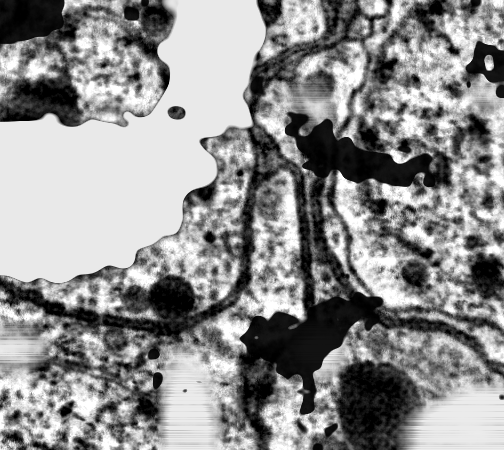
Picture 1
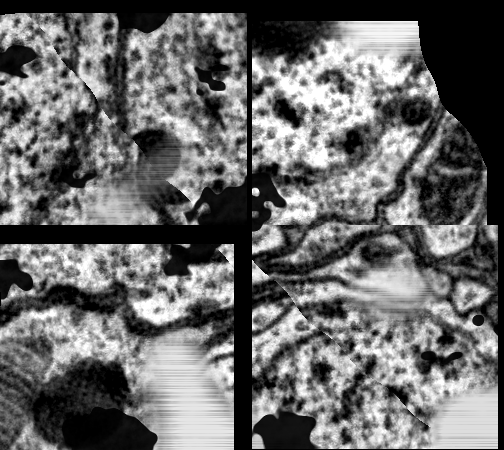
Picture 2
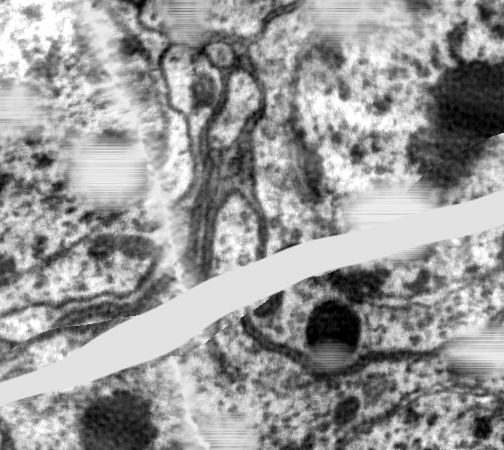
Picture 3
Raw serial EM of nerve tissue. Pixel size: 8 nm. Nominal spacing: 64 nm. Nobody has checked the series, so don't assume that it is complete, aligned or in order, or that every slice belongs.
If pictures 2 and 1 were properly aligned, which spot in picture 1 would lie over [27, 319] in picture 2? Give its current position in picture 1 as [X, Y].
[285, 449]

